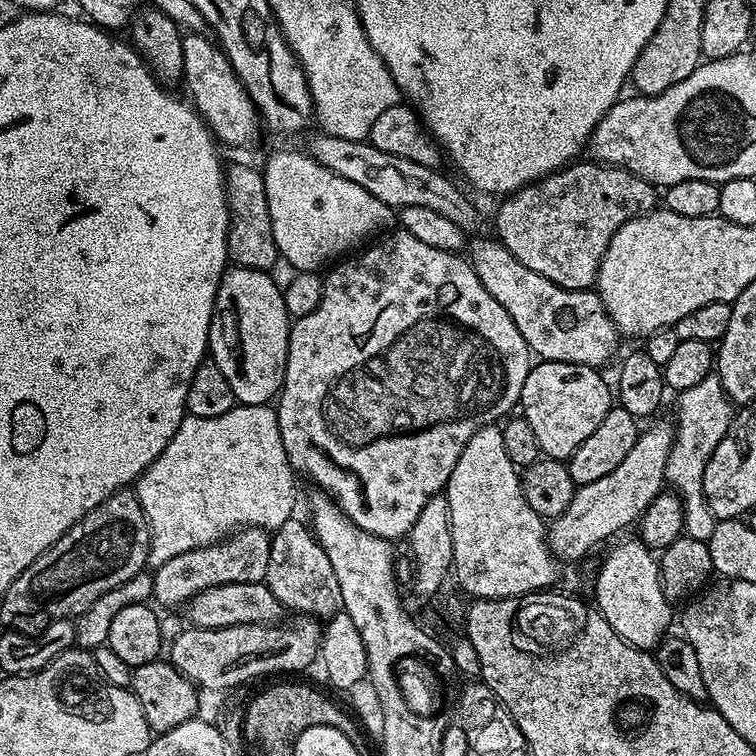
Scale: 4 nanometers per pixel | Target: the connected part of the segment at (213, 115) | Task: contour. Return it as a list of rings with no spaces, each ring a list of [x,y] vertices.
[[[189,31],[183,39],[182,57],[185,66],[182,84],[188,87],[187,95],[211,129],[212,135],[221,145],[248,144],[258,139],[262,133],[260,114],[250,94],[246,94],[244,83],[234,74],[234,66],[230,66],[227,54],[220,49],[219,44],[199,32]]]

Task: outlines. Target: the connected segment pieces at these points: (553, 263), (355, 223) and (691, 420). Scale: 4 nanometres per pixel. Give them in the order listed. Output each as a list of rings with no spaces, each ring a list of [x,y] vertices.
[[[573,162],[501,199],[495,235],[534,274],[542,274],[542,278],[550,278],[550,282],[566,290],[582,292],[595,285],[610,238],[626,221],[653,211],[658,192],[650,182],[625,168],[599,162],[580,163]]]
[[[280,148],[277,152],[270,153],[268,161],[265,162],[264,168],[262,167],[262,175],[266,186],[266,202],[270,206],[270,226],[274,226],[274,242],[279,259],[285,260],[289,269],[296,272],[315,272],[323,269],[323,264],[331,256],[340,258],[351,253],[355,244],[363,245],[367,236],[380,231],[383,233],[383,228],[391,220],[393,223],[393,209],[378,202],[378,198],[374,198],[370,190],[362,190],[358,182],[346,182],[346,178],[326,170],[326,166],[322,166],[322,162],[318,162],[307,151]]]
[[[715,374],[702,378],[698,386],[690,386],[690,390],[679,393],[675,399],[677,421],[672,449],[668,455],[666,480],[684,507],[684,532],[692,539],[707,542],[710,534],[714,534],[717,518],[710,510],[704,493],[706,462],[710,462],[714,450],[718,450],[718,442],[722,442],[734,423],[734,405],[722,390],[720,377]]]

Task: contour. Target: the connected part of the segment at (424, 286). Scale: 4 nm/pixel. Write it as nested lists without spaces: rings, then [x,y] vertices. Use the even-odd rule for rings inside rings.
[[[396,230],[393,236],[387,236],[383,237],[385,240],[381,244],[373,248],[365,247],[361,256],[341,259],[337,263],[341,264],[324,276],[322,302],[318,302],[310,314],[299,317],[291,325],[284,387],[280,389],[274,407],[278,430],[282,430],[282,446],[286,446],[286,458],[293,472],[301,477],[309,476],[317,489],[333,497],[354,526],[381,536],[383,540],[396,542],[399,536],[400,539],[407,537],[414,522],[418,522],[418,514],[422,514],[426,502],[447,489],[454,462],[458,462],[458,454],[466,450],[466,442],[470,442],[482,426],[503,421],[519,405],[530,367],[530,353],[526,338],[522,338],[522,334],[518,334],[518,326],[514,326],[514,318],[510,318],[510,314],[506,314],[506,310],[490,298],[486,286],[482,286],[478,274],[465,257],[463,260],[463,255],[434,250],[434,246],[426,246],[426,242],[403,230]]]

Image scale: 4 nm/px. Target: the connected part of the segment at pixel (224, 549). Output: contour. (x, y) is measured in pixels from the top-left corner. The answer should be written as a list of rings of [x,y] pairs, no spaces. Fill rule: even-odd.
[[[242,528],[216,544],[202,546],[198,550],[186,550],[186,554],[170,558],[170,562],[151,573],[152,600],[161,609],[176,608],[179,604],[180,607],[187,605],[189,600],[202,594],[202,590],[210,590],[214,586],[226,586],[236,582],[263,584],[266,580],[270,548],[270,536],[265,529]]]

